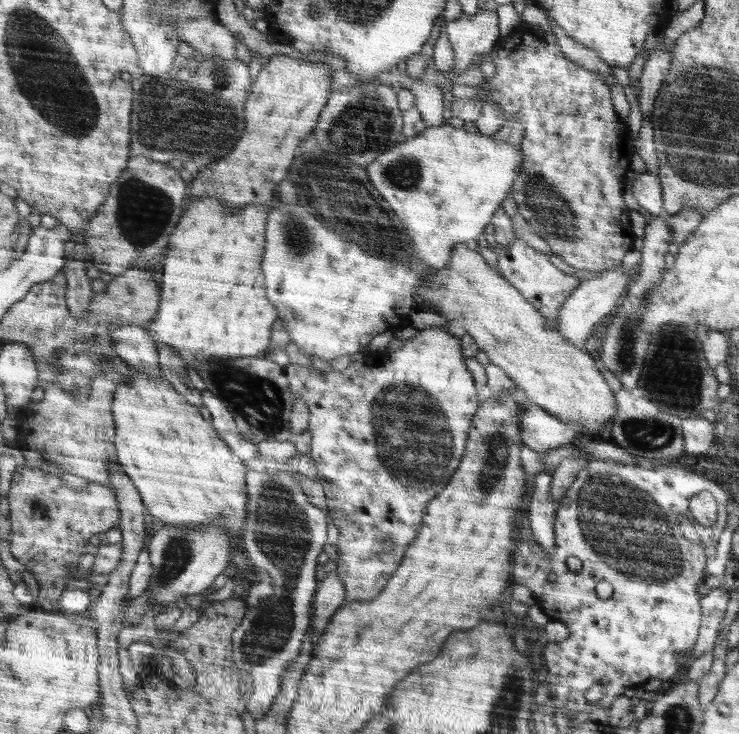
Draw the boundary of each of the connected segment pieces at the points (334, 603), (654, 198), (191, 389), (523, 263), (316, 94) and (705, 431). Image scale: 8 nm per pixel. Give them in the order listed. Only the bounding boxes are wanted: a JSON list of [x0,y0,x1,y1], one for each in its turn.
[[312,571,346,650],[632,166,663,216],[158,341,205,406],[497,237,578,323],[192,52,333,210],[683,416,714,456]]

